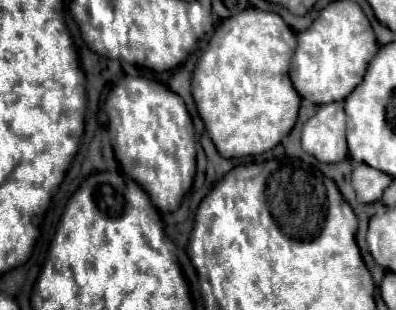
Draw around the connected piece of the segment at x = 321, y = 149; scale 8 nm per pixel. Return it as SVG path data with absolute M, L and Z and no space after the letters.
M328 103L320 105L318 113L310 117L304 127L302 127L302 149L316 157L322 163L338 163L348 157L348 147L346 147L346 117L344 117L344 105L342 103Z

